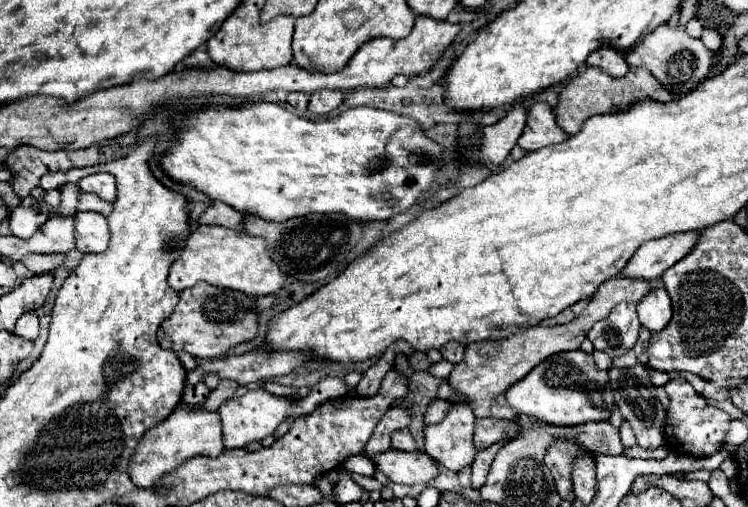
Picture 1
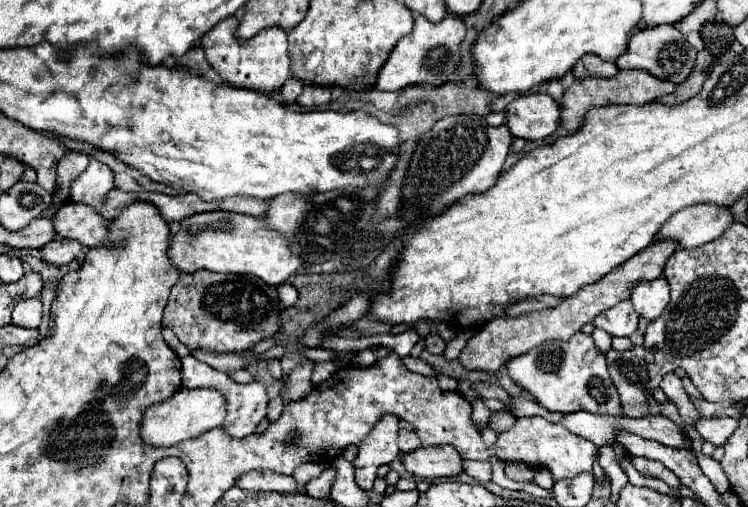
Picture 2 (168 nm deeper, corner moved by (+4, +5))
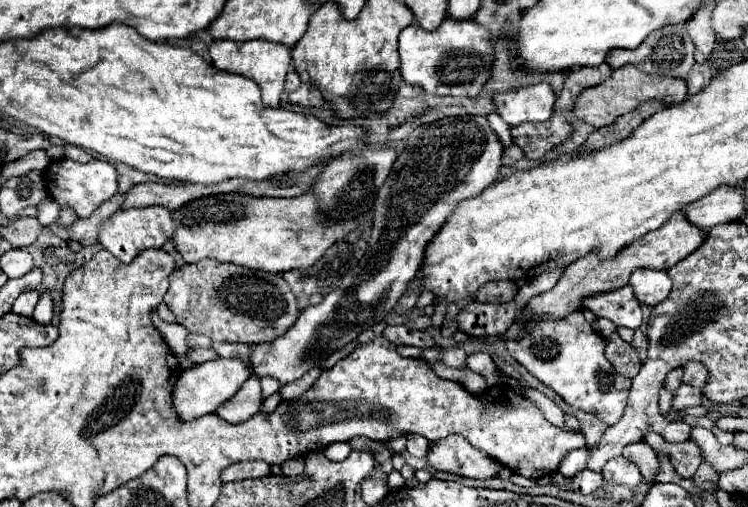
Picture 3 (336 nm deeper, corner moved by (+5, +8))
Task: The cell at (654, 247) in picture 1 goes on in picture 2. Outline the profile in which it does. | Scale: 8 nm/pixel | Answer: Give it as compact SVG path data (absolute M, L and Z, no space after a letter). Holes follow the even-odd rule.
M690 206L690 210L674 214L654 240L674 240L680 248L692 250L718 238L732 222L730 210L718 210L718 206Z

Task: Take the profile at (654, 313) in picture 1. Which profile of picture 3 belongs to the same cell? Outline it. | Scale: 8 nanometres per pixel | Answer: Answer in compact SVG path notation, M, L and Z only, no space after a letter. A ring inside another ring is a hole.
M637 269L637 271L633 271L629 283L635 289L637 301L641 305L651 305L651 307L661 303L671 291L671 279L669 279L667 271Z

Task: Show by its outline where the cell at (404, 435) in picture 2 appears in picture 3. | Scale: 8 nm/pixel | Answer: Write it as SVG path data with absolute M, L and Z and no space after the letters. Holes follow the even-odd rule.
M409 435L407 437L407 451L417 459L423 459L427 455L429 447L431 447L431 443L425 441L425 437L419 437L419 435Z

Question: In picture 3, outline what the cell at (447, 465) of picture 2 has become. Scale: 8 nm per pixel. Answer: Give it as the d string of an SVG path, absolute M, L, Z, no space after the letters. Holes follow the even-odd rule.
M449 435L433 443L427 461L437 471L447 471L471 479L491 479L497 477L503 469L503 465L497 463L497 459L493 459L481 449L475 449L461 435Z

